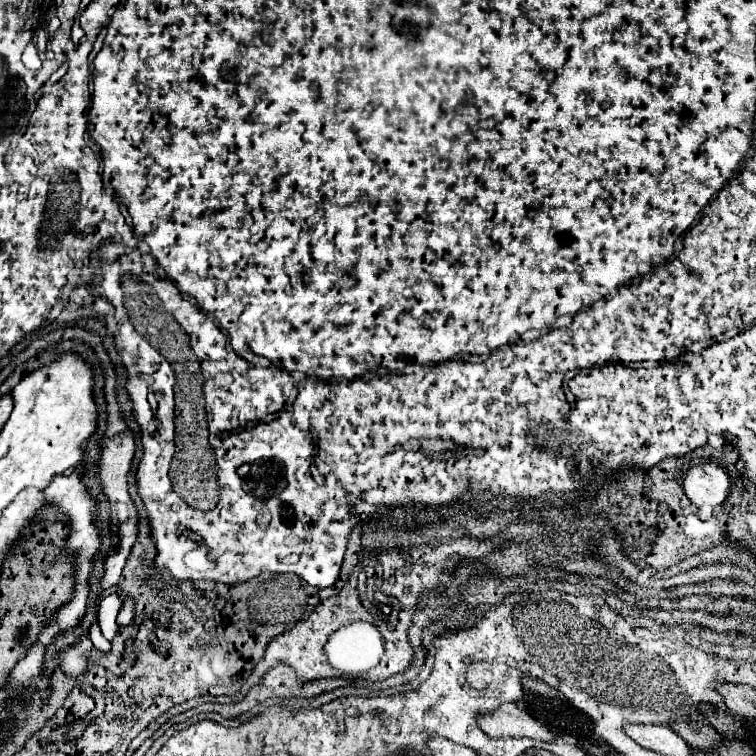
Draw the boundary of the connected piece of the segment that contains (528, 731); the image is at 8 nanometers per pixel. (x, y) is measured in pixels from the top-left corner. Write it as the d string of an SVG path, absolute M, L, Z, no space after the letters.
M513 702L501 704L495 712L479 714L477 722L479 722L479 728L485 730L491 738L501 738L501 736L527 736L535 740L553 738L547 726L543 726L527 712L519 710Z

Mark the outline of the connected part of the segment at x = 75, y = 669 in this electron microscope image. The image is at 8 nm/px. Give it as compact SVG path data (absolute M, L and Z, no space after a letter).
M83 638L77 646L71 646L67 652L61 654L61 670L67 676L79 676L87 670L85 660L89 658L89 652L93 650L93 644L89 638Z

